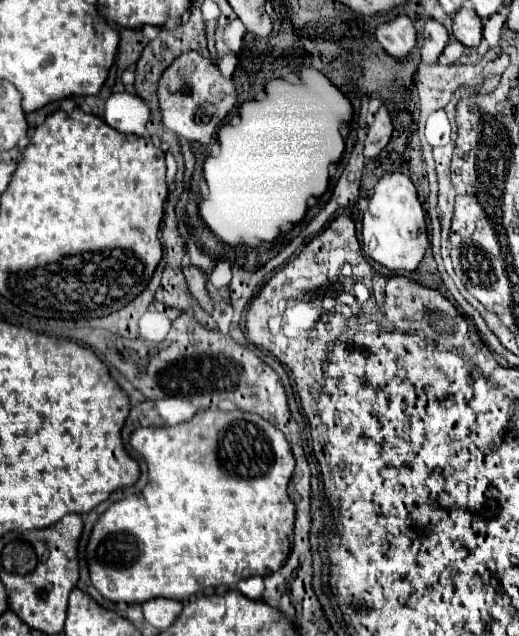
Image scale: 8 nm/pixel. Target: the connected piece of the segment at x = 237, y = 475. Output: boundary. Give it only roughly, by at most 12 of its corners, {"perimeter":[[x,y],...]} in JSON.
{"perimeter":[[245,411],[131,435],[95,523],[109,601],[189,599],[291,553],[291,445]]}

